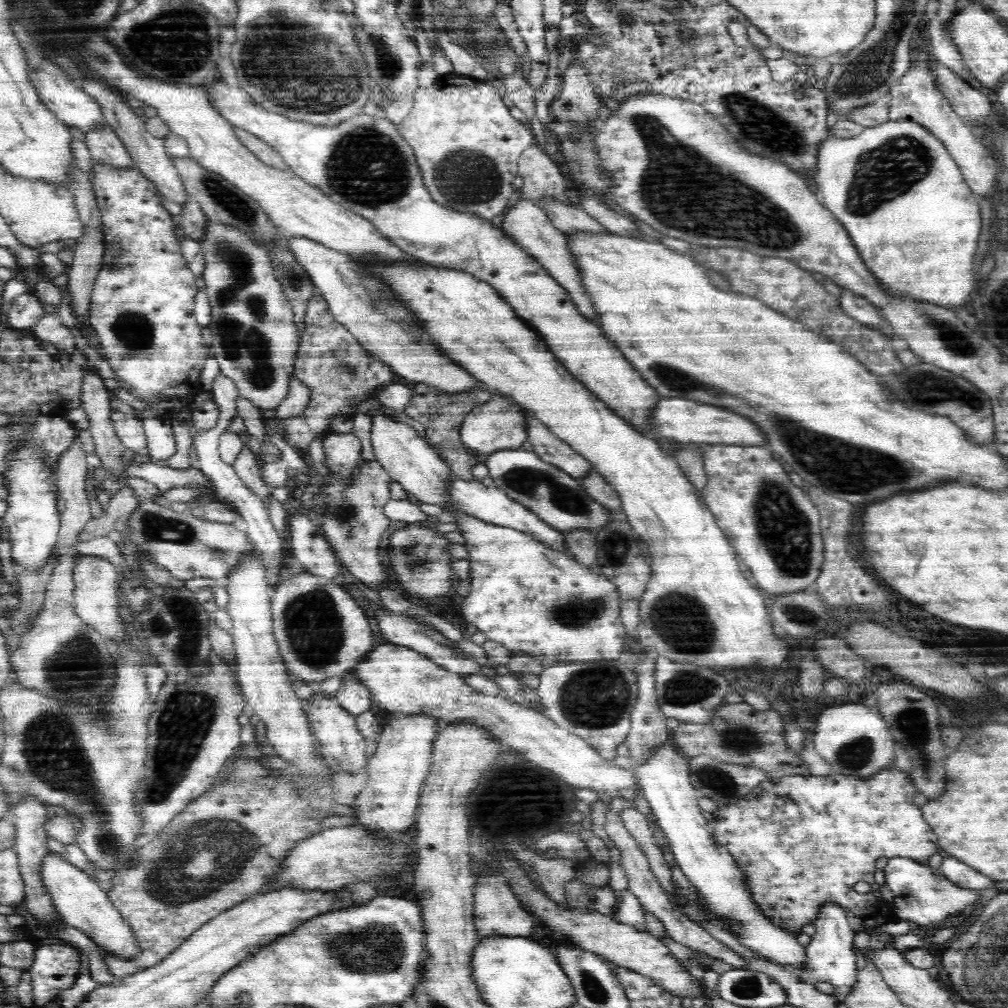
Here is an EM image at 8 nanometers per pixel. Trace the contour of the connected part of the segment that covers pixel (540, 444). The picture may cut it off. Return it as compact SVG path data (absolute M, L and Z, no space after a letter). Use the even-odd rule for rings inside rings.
M526 414L526 420L529 420L528 428L526 428L527 441L532 444L533 451L544 462L561 468L578 480L592 472L592 464L578 454L573 446L558 438L549 426L531 417L531 414Z

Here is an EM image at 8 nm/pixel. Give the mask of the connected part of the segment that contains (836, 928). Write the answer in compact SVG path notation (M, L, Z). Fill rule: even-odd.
M838 905L824 906L822 914L818 914L817 918L816 931L806 946L806 968L798 971L798 978L813 985L820 981L830 982L836 988L834 996L839 1002L844 1002L845 996L856 990L857 974L861 967L861 959L852 949L856 932L852 930L846 913Z

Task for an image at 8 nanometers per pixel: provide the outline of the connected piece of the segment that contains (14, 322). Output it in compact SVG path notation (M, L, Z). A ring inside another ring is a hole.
M25 293L2 307L6 326L10 329L32 329L48 311L47 307L32 293Z

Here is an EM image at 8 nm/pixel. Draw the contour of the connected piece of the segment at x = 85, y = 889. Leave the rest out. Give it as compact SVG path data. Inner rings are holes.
M51 852L42 859L41 865L42 881L66 926L74 926L86 932L99 949L110 953L112 957L133 960L141 953L141 945L134 938L129 923L122 918L117 907L110 902L109 894L96 884L94 878L71 864L67 858Z

